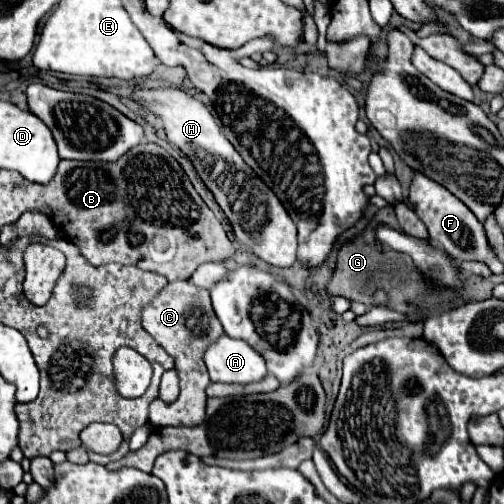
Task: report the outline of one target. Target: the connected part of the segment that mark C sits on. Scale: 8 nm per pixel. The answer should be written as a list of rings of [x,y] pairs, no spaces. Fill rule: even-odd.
[[[185,280],[169,282],[159,292],[159,296],[143,308],[143,328],[175,358],[175,368],[179,370],[181,380],[181,394],[175,402],[167,404],[159,398],[151,402],[149,422],[153,426],[199,426],[205,418],[207,408],[205,388],[211,384],[207,366],[203,362],[203,354],[207,346],[211,346],[211,342],[223,336],[223,326],[219,326],[219,320],[211,310],[209,292]],[[193,314],[199,314],[199,318],[195,318]]]

